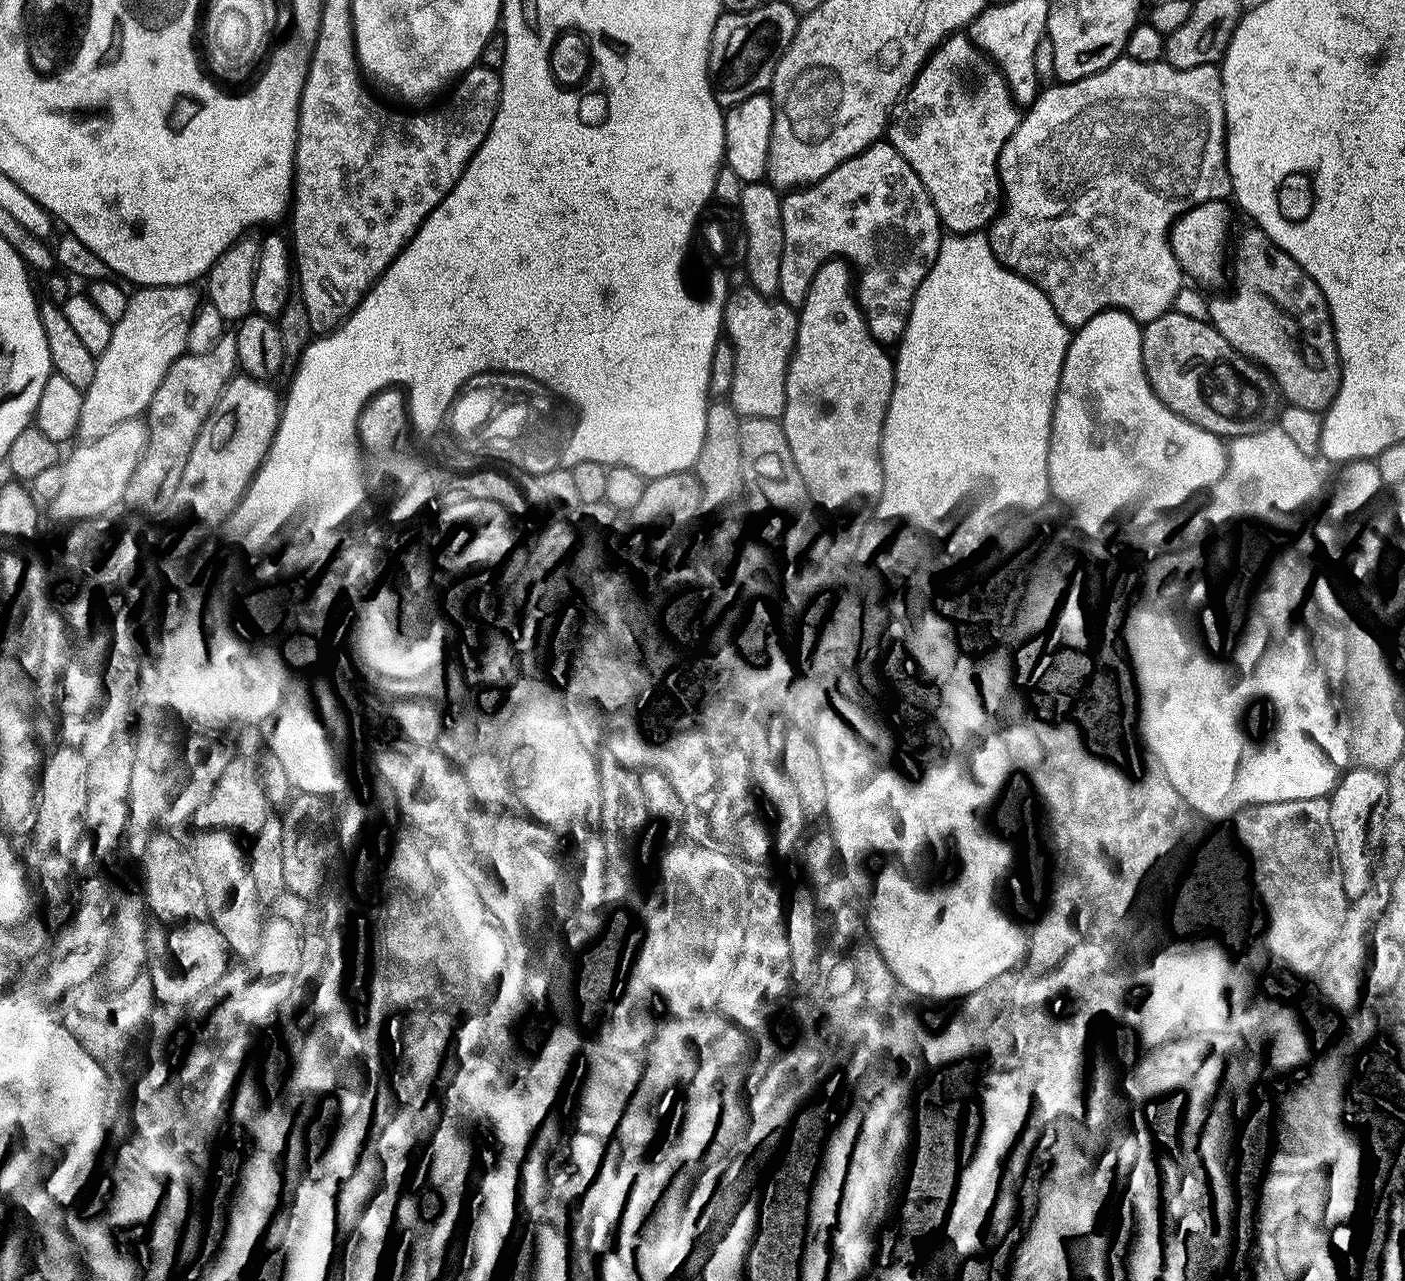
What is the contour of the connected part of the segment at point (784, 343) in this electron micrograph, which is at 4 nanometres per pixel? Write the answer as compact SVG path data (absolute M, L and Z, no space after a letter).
M751 286L731 293L726 328L736 344L736 369L730 400L741 413L753 417L779 417L788 397L788 382L799 349L802 312L783 294L762 294Z

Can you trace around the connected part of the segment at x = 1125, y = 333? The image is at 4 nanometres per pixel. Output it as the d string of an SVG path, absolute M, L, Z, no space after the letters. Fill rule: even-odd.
M1103 308L1093 316L1089 316L1073 331L1072 345L1068 348L1064 363L1064 373L1060 375L1060 388L1057 390L1056 404L1052 407L1052 440L1048 450L1048 478L1051 491L1071 509L1076 519L1092 533L1093 537L1099 538L1101 541L1104 539L1108 544L1124 542L1132 544L1132 546L1139 545L1140 541L1145 540L1151 532L1158 530L1158 526L1170 522L1170 518L1174 518L1178 514L1182 514L1189 505L1223 481L1232 466L1229 449L1227 452L1225 447L1227 445L1223 437L1215 436L1210 430L1190 422L1190 418L1186 418L1181 412L1176 412L1169 407L1161 399L1159 393L1150 387L1150 377L1144 362L1142 324L1135 315L1124 308Z

